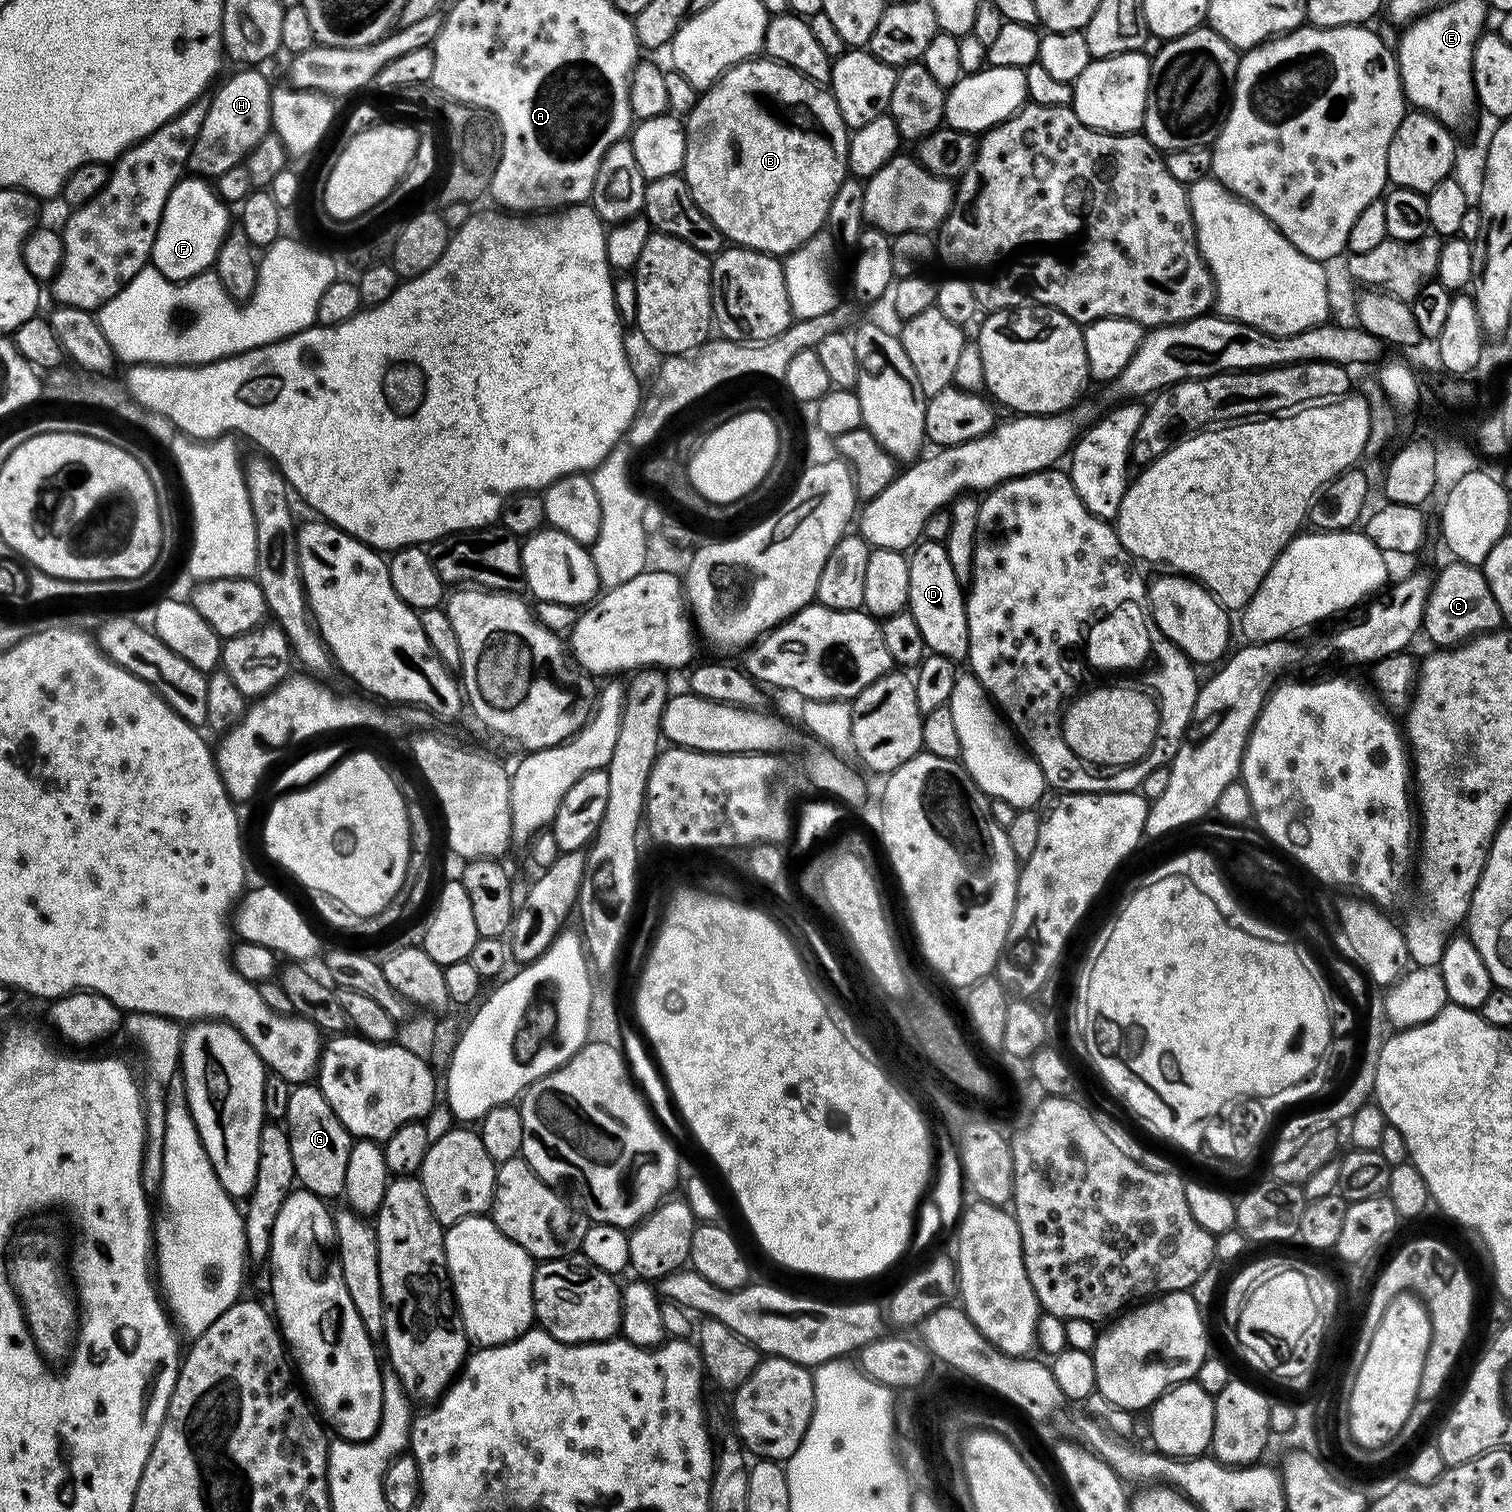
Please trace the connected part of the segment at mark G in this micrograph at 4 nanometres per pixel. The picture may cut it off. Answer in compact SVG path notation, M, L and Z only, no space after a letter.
M305 1082L292 1088L286 1127L290 1138L290 1154L294 1154L294 1170L299 1187L328 1202L332 1202L335 1196L343 1197L346 1186L346 1162L350 1162L350 1150L354 1143L354 1137L348 1127L338 1118L338 1114L334 1114L330 1102L326 1102L322 1090L315 1083Z

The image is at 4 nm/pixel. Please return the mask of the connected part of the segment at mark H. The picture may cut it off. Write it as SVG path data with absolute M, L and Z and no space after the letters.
M236 70L232 77L217 90L211 93L208 100L208 113L202 122L202 130L198 130L198 138L192 147L192 153L188 155L187 167L192 168L197 177L217 178L231 167L238 167L247 161L250 150L262 142L270 134L272 127L272 90L273 85L268 84L266 77L260 70Z

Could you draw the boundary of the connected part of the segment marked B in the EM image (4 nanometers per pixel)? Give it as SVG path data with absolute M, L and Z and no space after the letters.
M771 58L743 60L741 64L728 69L711 88L697 99L694 110L690 113L690 120L692 120L692 128L690 124L690 134L686 135L686 154L682 175L690 186L690 194L694 202L706 214L706 218L710 218L713 228L720 231L725 241L741 248L752 248L755 252L764 252L767 256L784 258L795 252L797 248L801 248L806 241L813 239L819 233L816 231L820 227L822 229L825 227L830 204L834 201L834 196L838 193L842 182L850 176L848 171L850 129L845 124L836 100L827 87L815 84L798 70Z

